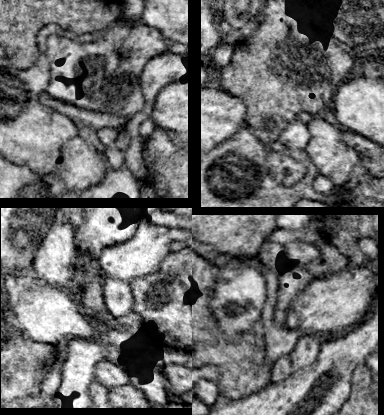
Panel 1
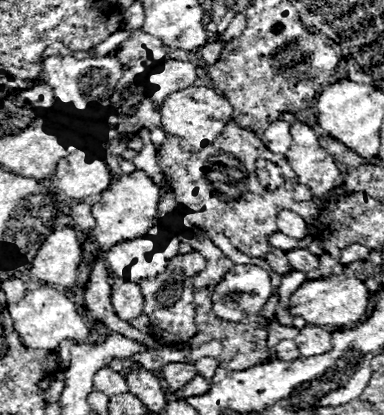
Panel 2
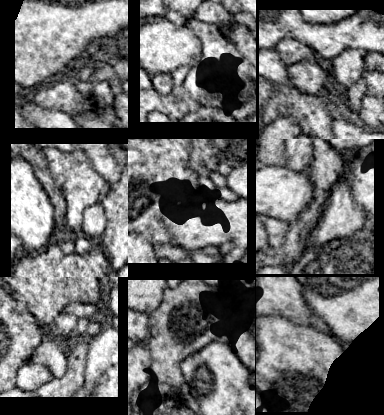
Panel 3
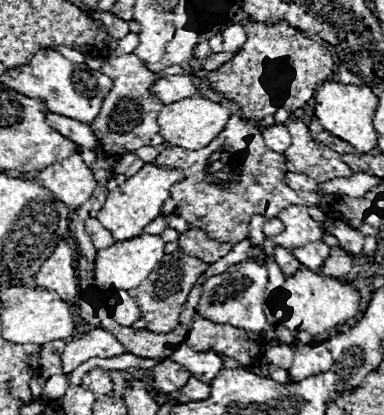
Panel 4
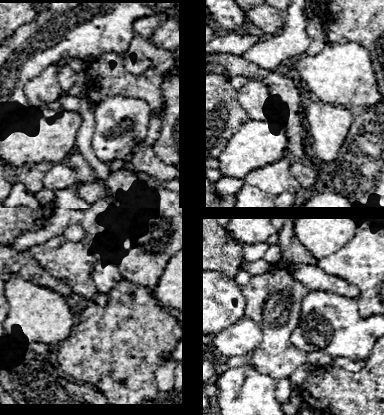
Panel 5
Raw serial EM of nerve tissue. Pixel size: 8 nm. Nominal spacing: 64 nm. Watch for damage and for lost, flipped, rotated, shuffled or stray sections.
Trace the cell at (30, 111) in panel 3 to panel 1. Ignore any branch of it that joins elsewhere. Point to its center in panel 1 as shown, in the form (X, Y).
(225, 187)

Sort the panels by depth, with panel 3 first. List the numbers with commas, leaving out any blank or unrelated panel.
3, 4, 5, 2, 1

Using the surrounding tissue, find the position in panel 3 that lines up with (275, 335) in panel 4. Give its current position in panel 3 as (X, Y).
(201, 33)

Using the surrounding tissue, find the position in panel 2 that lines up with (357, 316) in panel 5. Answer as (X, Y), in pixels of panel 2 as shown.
(51, 93)

